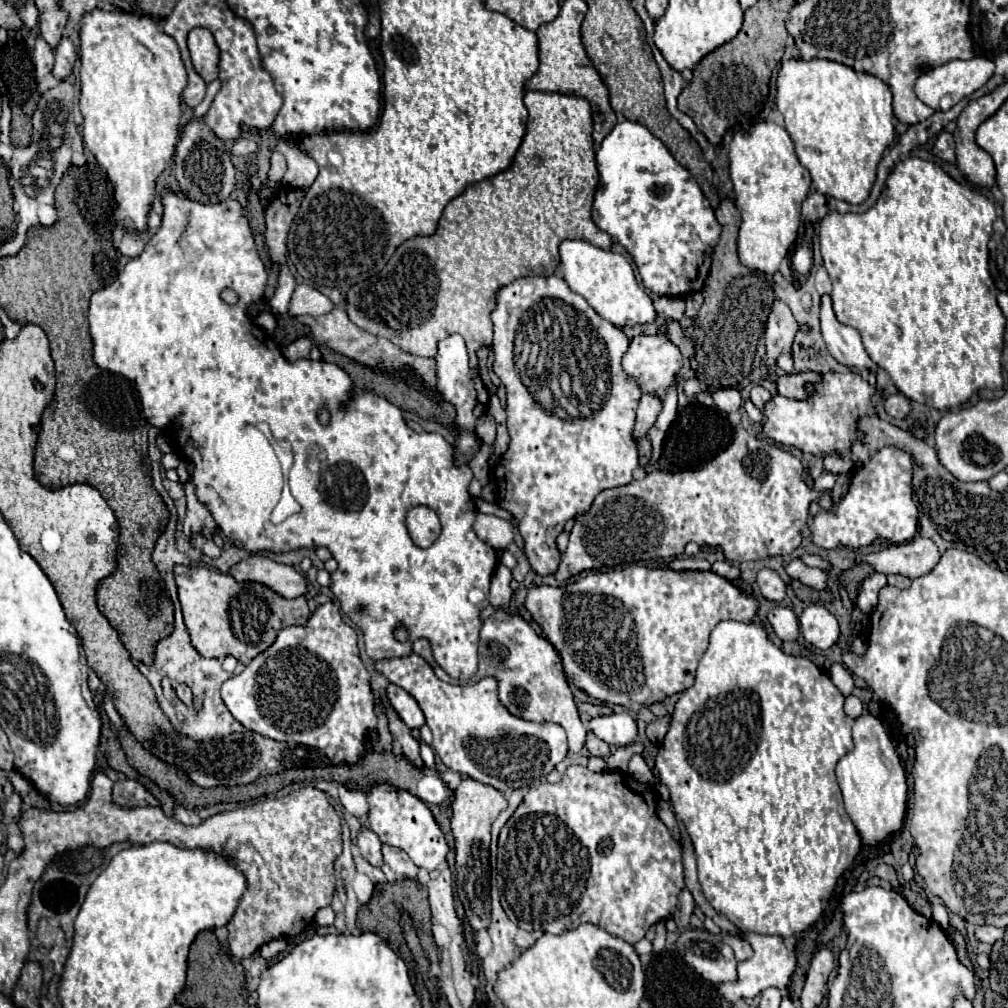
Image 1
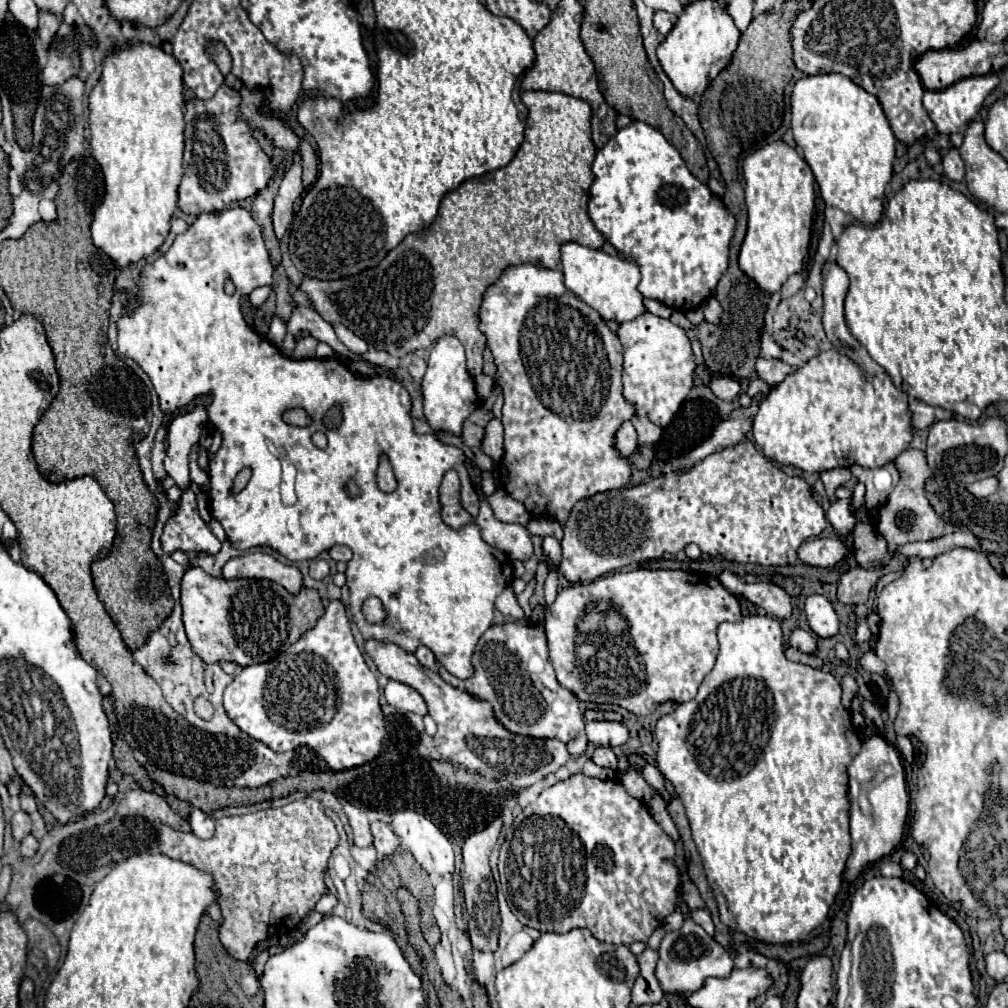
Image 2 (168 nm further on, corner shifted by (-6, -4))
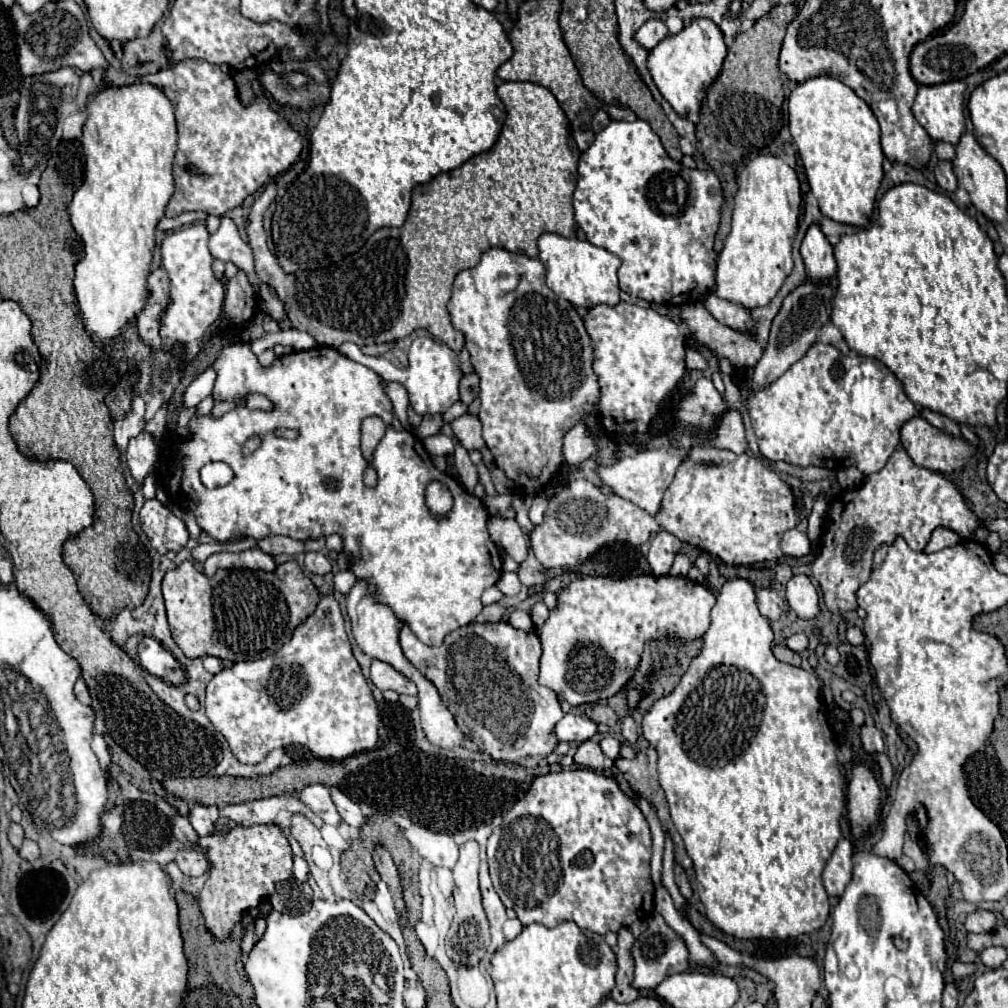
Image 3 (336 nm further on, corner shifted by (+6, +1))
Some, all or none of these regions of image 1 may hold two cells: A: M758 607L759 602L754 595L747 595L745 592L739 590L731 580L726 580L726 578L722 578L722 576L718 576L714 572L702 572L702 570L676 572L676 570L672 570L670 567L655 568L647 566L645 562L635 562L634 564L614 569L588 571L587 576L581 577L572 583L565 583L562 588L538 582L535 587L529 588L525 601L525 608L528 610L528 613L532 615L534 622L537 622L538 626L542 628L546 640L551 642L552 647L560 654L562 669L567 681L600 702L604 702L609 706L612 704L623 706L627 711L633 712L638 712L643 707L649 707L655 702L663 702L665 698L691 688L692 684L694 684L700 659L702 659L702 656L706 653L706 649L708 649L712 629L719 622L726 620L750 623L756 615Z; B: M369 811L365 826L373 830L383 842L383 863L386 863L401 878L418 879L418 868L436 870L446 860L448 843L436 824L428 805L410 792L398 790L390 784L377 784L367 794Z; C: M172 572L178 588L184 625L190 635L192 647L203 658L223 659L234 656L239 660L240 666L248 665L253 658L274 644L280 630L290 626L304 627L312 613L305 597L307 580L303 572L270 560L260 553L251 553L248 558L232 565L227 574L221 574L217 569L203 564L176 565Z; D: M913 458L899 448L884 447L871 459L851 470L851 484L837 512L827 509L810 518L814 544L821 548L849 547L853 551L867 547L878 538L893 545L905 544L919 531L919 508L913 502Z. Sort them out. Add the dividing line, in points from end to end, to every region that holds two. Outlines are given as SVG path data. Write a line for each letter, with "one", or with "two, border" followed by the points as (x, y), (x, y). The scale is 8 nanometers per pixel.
A: one
B: two, border (383, 843), (399, 847), (416, 865)
C: two, border (227, 574), (229, 573), (240, 582), (251, 580), (263, 583), (286, 598), (304, 595)
D: one

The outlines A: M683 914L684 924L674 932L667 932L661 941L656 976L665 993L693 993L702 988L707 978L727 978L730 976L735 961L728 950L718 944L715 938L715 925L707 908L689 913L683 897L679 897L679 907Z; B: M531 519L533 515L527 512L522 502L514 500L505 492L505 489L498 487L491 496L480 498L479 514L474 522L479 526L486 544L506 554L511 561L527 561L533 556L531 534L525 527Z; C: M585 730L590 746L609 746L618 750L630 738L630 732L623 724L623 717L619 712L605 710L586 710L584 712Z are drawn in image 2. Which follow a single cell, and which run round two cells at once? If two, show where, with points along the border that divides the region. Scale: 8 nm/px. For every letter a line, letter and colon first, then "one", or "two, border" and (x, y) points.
A: two, border (691, 913), (690, 916), (693, 920), (712, 937)
B: two, border (484, 497), (495, 517), (501, 521), (521, 523), (524, 526)
C: two, border (587, 721), (605, 720), (622, 721)

